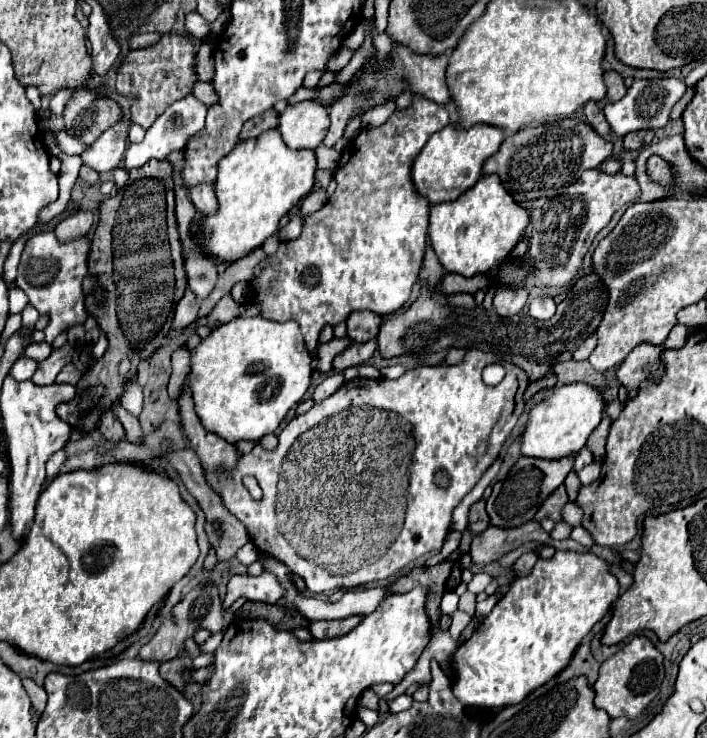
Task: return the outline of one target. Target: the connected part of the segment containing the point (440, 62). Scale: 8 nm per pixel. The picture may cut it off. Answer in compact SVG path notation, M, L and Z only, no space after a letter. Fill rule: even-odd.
M392 42L392 52L390 52L390 64L384 70L378 70L378 54L372 48L370 54L364 58L364 76L358 78L358 82L346 84L342 98L332 100L330 104L330 128L328 134L324 138L326 146L334 146L334 142L338 142L344 136L344 128L348 126L348 122L360 114L366 114L368 110L372 110L374 106L384 104L386 100L398 100L398 96L404 92L404 80L410 88L410 92L414 96L422 96L428 98L436 104L446 104L450 102L450 92L446 86L446 66L448 66L448 56L424 56L424 54L416 54L410 48L404 48L398 42Z

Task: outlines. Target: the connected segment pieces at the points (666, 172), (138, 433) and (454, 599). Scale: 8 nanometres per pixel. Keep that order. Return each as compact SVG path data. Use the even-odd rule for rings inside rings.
M652 156L648 160L648 174L652 174L652 178L660 180L662 184L670 184L670 178L672 178L672 172L668 168L668 164L664 164L664 160L660 160L658 156Z
M120 402L114 404L114 414L116 414L116 418L122 422L122 426L126 428L126 432L130 434L130 442L132 442L132 444L142 444L144 436L142 436L142 428L140 428L138 418L132 416L132 414L128 414L128 412L120 406Z
M446 592L442 598L442 614L454 614L456 612L456 604L458 604L458 594L456 592Z

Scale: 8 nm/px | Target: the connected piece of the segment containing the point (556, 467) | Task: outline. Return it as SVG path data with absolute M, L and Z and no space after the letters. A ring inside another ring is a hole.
M522 456L504 480L498 480L492 486L492 494L486 500L486 512L490 516L490 524L498 528L516 528L526 524L534 518L540 504L558 488L568 472L572 472L572 458L568 460L540 460L540 458L526 458Z

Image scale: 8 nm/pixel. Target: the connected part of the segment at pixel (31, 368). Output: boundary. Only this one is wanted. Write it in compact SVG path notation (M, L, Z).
M22 356L14 362L14 366L10 368L10 374L16 376L16 380L28 380L36 372L36 366L38 366L36 360L32 360L28 356Z

